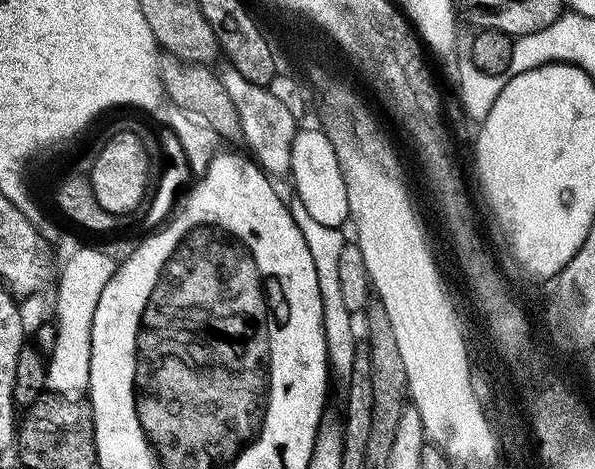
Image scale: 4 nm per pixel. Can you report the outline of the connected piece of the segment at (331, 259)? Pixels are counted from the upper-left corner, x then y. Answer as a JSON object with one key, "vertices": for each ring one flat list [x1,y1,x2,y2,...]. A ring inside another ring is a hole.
{"vertices":[[290,195,287,200,287,211,294,220,294,224,301,230,302,236,309,246,309,252,313,258,313,264,317,271,318,293,321,294,323,333,326,335,327,354,330,365,335,369,349,370,354,358,354,350,357,336,353,332,352,313,349,312,343,302,341,286,339,282,338,260,341,248,345,243,344,233,338,228,321,225,310,217,305,209,305,204,297,195]]}

